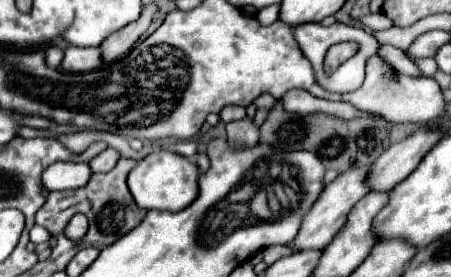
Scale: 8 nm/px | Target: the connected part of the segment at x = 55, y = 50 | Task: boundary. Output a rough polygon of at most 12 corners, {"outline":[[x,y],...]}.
{"outline":[[47,47],[47,65],[57,69],[63,61],[63,49]]}

